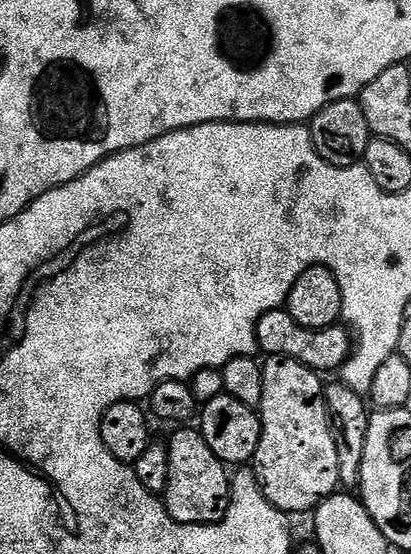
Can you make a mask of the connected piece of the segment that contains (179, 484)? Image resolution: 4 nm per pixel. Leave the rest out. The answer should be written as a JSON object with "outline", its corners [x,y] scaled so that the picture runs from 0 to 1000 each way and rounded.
{"outline":[[[433,771],[409,794],[409,843],[399,910],[428,944],[450,948],[521,948],[550,935],[560,913],[562,848],[496,800],[496,785],[472,771]]]}

